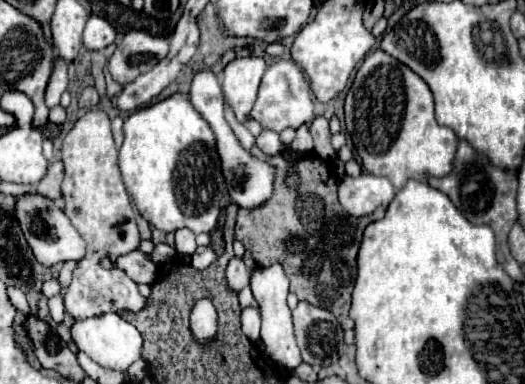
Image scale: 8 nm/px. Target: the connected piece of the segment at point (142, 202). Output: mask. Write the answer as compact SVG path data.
M173 94L163 102L139 108L125 120L123 144L119 148L119 170L139 214L161 232L175 232L179 228L189 228L195 234L211 232L217 224L221 208L227 206L215 136L185 94Z

